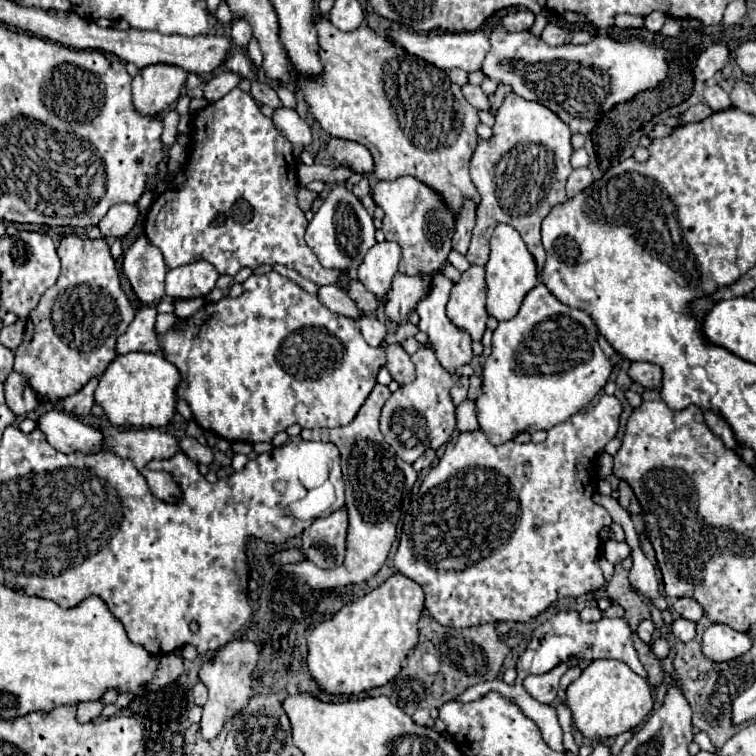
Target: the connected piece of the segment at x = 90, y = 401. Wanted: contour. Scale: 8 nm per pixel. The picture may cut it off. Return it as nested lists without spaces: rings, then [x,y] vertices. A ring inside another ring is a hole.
[[[90,379],[78,393],[66,397],[62,401],[64,411],[70,415],[88,415],[94,405],[94,389],[98,385],[98,379]]]

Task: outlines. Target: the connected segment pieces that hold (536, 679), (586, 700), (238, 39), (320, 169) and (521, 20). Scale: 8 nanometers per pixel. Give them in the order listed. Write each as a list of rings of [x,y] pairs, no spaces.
[[[560,663],[554,669],[550,669],[548,673],[542,675],[528,675],[524,679],[524,687],[526,691],[540,703],[552,703],[556,699],[558,687],[560,687],[560,677],[564,675],[564,671],[568,669],[570,663]]]
[[[596,659],[576,681],[568,685],[566,703],[572,709],[572,719],[578,731],[588,739],[600,741],[638,727],[652,711],[654,699],[648,681],[636,675],[626,663],[614,659]]]
[[[236,19],[232,23],[232,31],[230,31],[230,37],[232,37],[232,43],[240,49],[246,49],[248,41],[252,39],[252,27],[244,21],[244,19]]]
[[[298,163],[298,181],[300,185],[308,185],[312,181],[322,181],[322,183],[344,183],[352,175],[350,167],[328,167],[328,165],[304,165]]]
[[[518,11],[514,15],[506,15],[498,21],[498,25],[502,25],[508,31],[524,31],[524,29],[530,29],[532,23],[534,23],[532,11]]]

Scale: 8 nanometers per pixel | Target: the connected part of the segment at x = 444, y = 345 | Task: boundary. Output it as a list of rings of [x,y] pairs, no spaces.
[[[432,273],[430,289],[428,289],[426,297],[422,297],[418,301],[416,311],[420,315],[420,323],[418,323],[420,331],[426,331],[428,333],[430,343],[434,345],[436,357],[454,375],[460,365],[470,363],[470,359],[472,359],[472,339],[468,337],[468,333],[464,333],[464,329],[456,329],[456,325],[452,325],[452,321],[448,321],[446,303],[448,303],[450,289],[452,289],[452,281],[448,281],[448,277],[444,277],[444,273]]]

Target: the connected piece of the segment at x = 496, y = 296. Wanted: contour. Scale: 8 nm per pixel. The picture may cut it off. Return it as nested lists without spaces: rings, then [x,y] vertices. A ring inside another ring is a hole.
[[[498,223],[494,233],[492,233],[490,247],[492,247],[492,253],[490,253],[490,259],[486,263],[486,283],[488,283],[486,311],[488,311],[488,315],[496,317],[498,321],[506,321],[518,313],[522,299],[526,297],[526,293],[532,287],[538,285],[540,279],[538,279],[536,261],[534,261],[532,253],[528,251],[520,233],[512,225]]]

